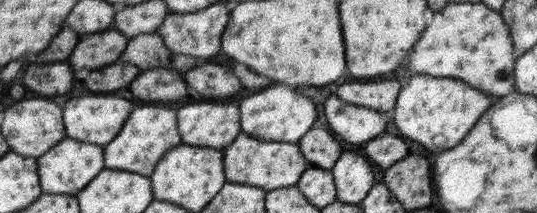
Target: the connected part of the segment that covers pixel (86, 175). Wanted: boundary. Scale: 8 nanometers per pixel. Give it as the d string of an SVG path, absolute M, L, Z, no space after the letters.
M66 136L62 143L57 143L52 150L38 158L38 165L43 192L70 193L76 196L76 193L85 189L106 168L105 147L94 143L82 143L80 140Z

